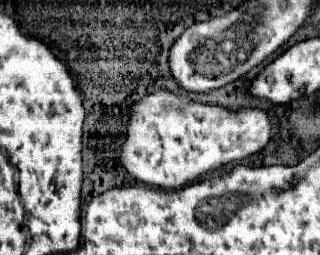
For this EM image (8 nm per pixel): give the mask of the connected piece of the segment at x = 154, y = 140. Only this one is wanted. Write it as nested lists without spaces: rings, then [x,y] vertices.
[[[156,89],[130,105],[126,137],[120,147],[120,165],[138,181],[174,189],[198,175],[258,153],[270,141],[270,119],[264,109],[228,109]]]

